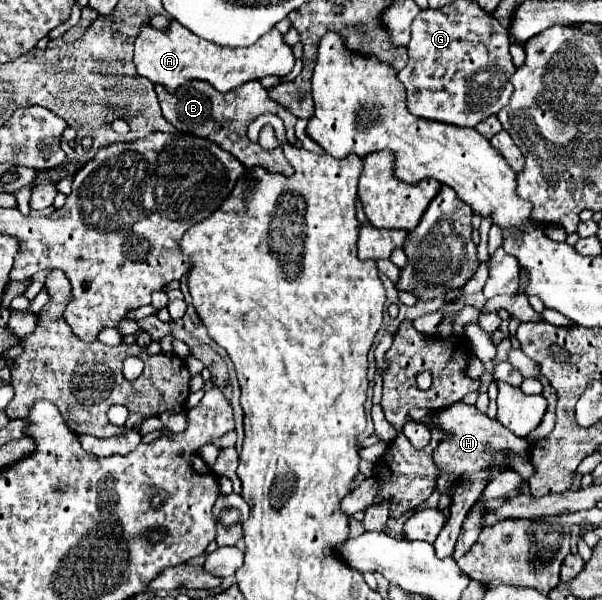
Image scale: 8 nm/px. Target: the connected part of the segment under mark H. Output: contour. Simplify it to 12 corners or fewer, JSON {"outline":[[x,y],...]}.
{"outline":[[476,407],[432,415],[448,433],[440,471],[484,471],[496,451],[528,457],[528,443]]}

